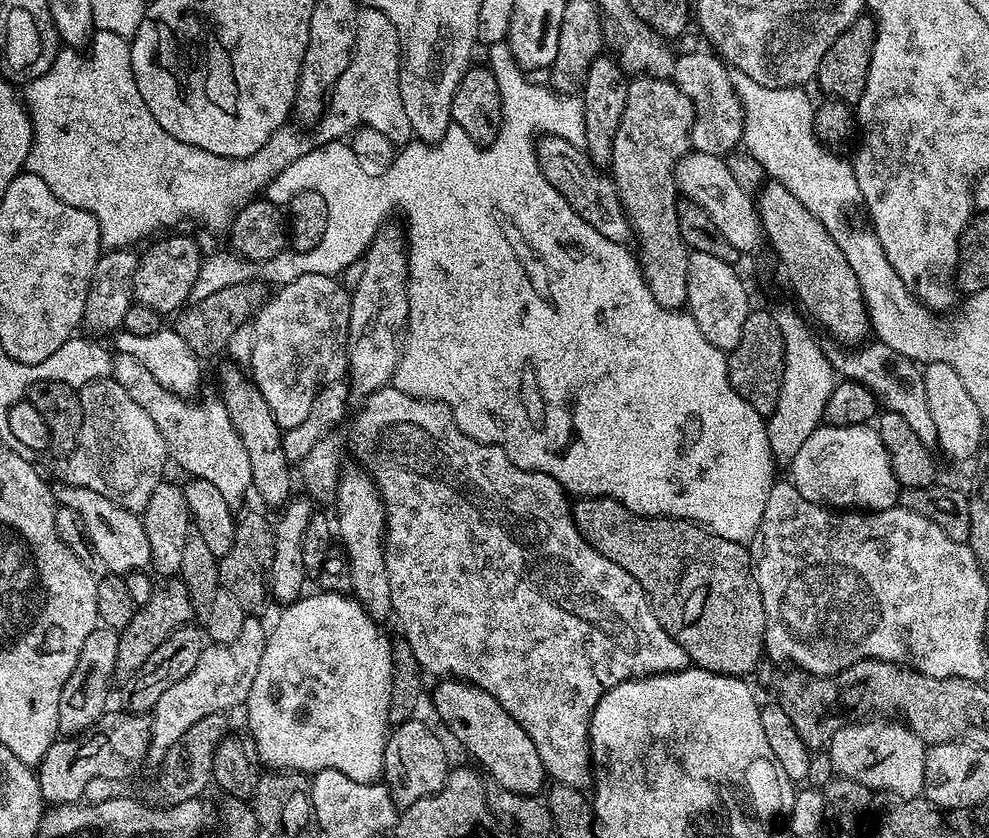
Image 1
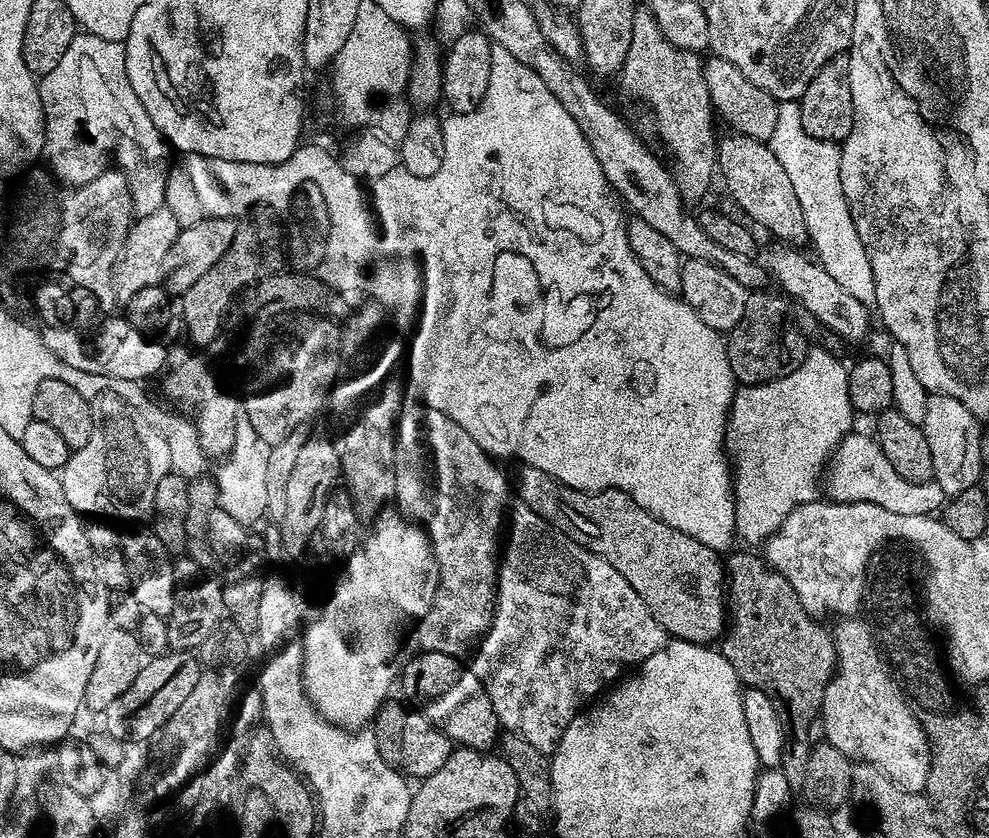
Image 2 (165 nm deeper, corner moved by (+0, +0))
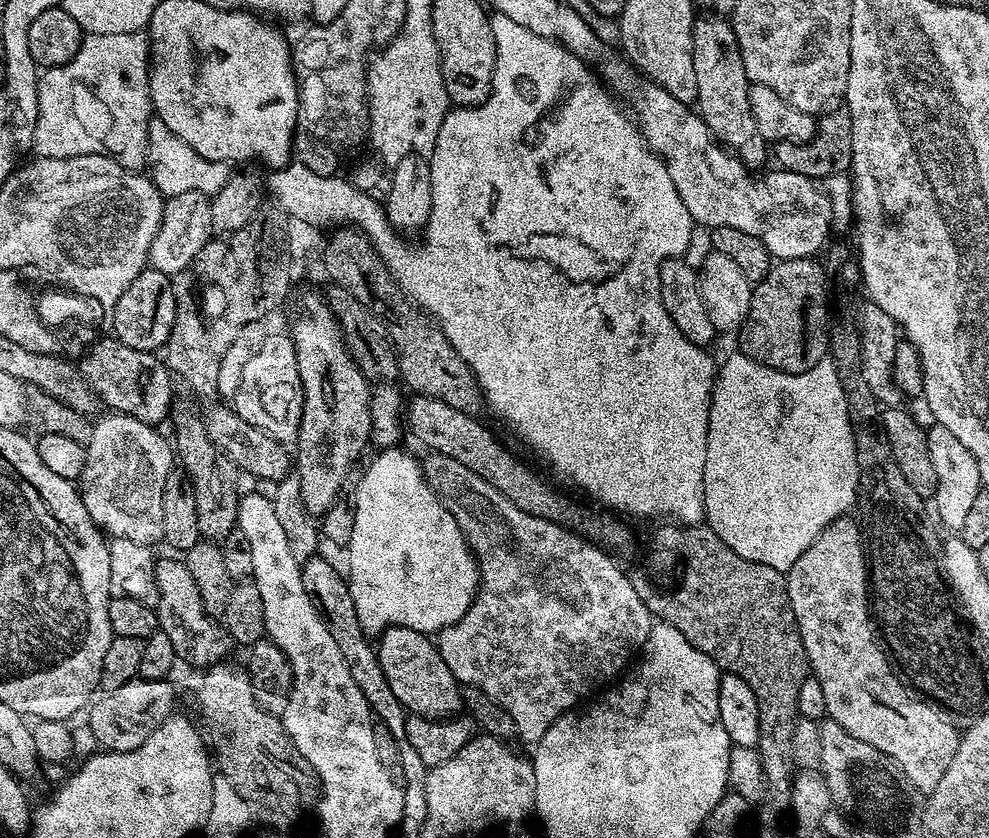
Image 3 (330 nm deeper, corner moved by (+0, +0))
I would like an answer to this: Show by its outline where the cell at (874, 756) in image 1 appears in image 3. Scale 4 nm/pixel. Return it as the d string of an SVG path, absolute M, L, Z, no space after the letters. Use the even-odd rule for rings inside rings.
M845 514L839 516L834 522L826 525L822 530L822 534L818 534L818 538L814 538L814 542L804 551L802 558L798 558L798 562L794 562L794 566L788 569L786 579L788 581L790 606L794 610L796 624L800 628L800 637L802 638L804 649L808 655L808 666L811 675L818 682L822 682L822 694L826 697L827 719L838 722L838 726L842 726L842 730L854 734L854 738L859 738L862 742L867 742L869 746L874 746L874 750L882 750L882 754L886 754L900 767L902 774L906 774L906 778L912 783L912 787L915 788L917 792L921 794L931 794L934 786L938 786L938 781L942 779L942 774L946 774L946 769L950 767L950 762L954 762L954 754L960 745L962 732L959 727L956 729L956 724L952 721L955 719L953 719L947 711L941 710L935 703L929 702L925 697L913 691L902 679L901 673L894 670L893 661L890 659L889 653L886 651L877 629L874 627L874 612L870 607L870 585L868 583L868 557L865 553L865 535L861 525L857 523L856 520L855 522L852 521L850 517L851 515Z

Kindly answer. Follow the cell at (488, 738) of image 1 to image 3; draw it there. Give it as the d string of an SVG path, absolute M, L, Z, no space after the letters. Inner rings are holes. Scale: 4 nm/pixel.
M389 626L379 637L378 655L382 666L382 674L386 674L386 682L390 686L390 690L394 690L394 698L398 698L401 708L407 710L411 715L452 718L459 713L456 711L461 711L462 685L459 680L454 678L450 666L446 666L437 641L431 635L409 628Z

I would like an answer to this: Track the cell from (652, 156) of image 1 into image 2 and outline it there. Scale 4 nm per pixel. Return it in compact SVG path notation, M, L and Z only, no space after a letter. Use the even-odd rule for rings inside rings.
M640 10L634 18L634 34L630 37L630 50L624 59L623 76L625 90L652 107L656 132L672 155L671 163L674 165L680 197L685 205L693 206L707 194L712 176L714 180L718 172L718 132L712 129L714 109L710 102L710 90L706 90L701 57L695 52L674 46L674 42L662 34L652 15Z

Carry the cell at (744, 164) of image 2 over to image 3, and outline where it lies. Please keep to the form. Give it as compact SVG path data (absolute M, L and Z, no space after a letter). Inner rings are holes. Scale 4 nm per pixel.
M704 14L697 19L692 28L694 38L694 74L698 78L698 94L694 104L712 135L731 150L749 170L757 170L770 160L770 144L762 138L758 130L758 122L754 122L754 114L750 110L750 81L746 74L746 66L742 62L742 54L738 46L738 38L734 34L731 23L720 14Z

